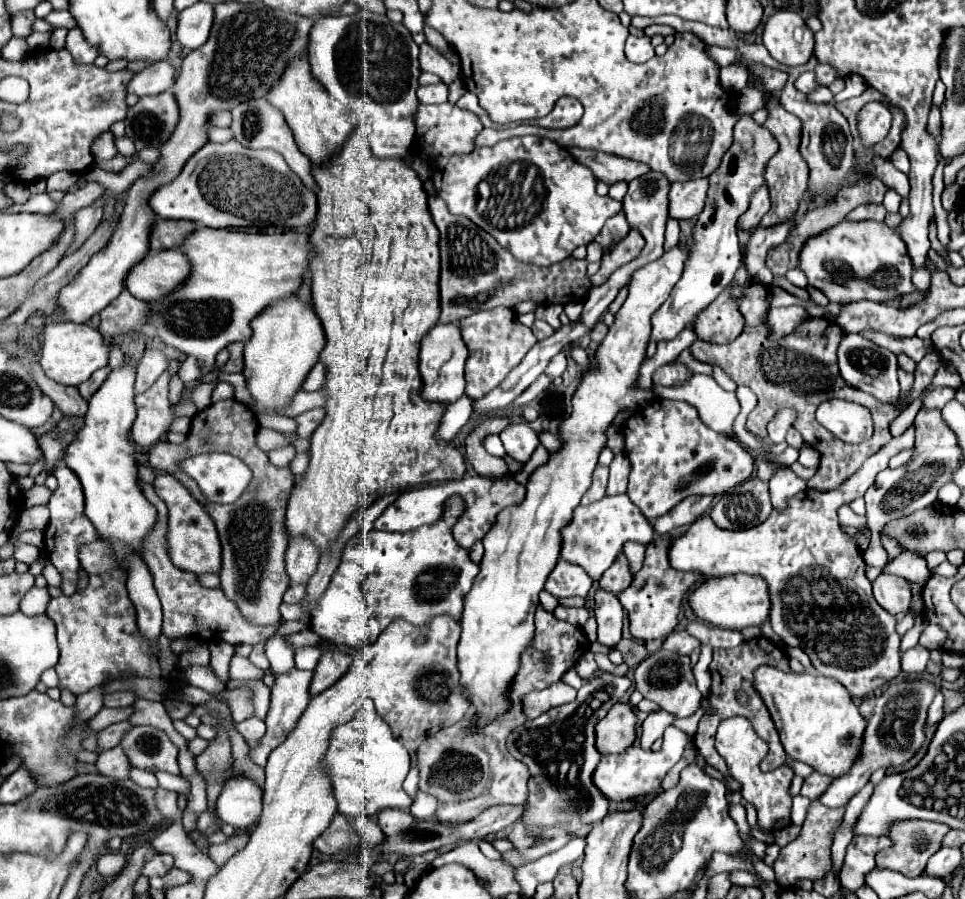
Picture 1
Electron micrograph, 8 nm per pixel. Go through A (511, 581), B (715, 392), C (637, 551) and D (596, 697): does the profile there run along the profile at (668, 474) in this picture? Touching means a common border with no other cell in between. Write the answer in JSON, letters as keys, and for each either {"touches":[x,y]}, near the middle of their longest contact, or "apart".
{"A":{"touches":[643,405]},"B":{"touches":[697,412]},"C":"apart","D":"apart"}

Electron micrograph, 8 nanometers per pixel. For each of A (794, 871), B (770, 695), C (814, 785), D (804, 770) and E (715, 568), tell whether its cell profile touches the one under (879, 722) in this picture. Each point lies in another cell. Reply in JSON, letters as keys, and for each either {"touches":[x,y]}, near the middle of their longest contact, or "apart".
{"A":{"touches":[829,806]},"B":{"touches":[861,743]},"C":{"touches":[824,790]},"D":"apart","E":{"touches":[866,697]}}

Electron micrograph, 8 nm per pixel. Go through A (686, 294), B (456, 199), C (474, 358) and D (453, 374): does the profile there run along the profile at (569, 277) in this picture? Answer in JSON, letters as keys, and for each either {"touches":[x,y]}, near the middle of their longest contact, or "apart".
{"A":"apart","B":{"touches":[495,238]},"C":{"touches":[484,310]},"D":{"touches":[446,323]}}

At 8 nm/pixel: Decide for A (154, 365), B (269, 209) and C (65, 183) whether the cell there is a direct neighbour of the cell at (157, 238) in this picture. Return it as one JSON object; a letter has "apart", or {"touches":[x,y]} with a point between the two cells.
{"A":"apart","B":{"touches":[180,219]},"C":"apart"}

